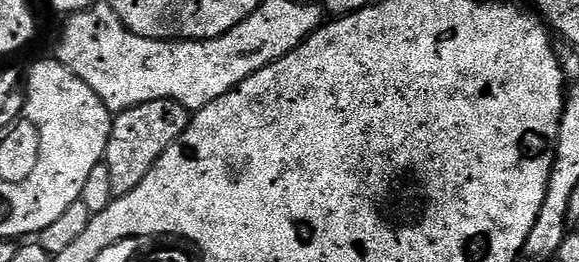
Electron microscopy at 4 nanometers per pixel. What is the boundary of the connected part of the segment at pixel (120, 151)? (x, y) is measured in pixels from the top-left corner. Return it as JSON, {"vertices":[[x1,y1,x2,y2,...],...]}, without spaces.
{"vertices":[[151,100,147,104,120,111,113,118,103,164,111,172,111,192,114,198,127,196,127,192,143,184,143,176,151,172,159,156,163,156,163,152,167,152,167,148,171,148,179,136,183,136,189,127,190,117,189,109,175,100]]}

